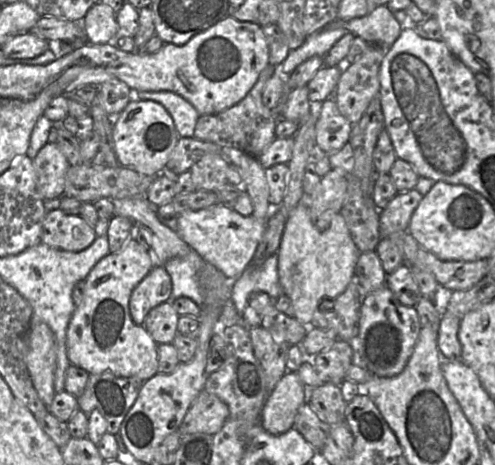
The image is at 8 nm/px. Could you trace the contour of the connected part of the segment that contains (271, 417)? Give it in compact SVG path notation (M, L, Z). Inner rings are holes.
M286 372L263 406L262 427L273 435L286 433L294 427L299 407L310 398L311 390L306 389L297 372Z

